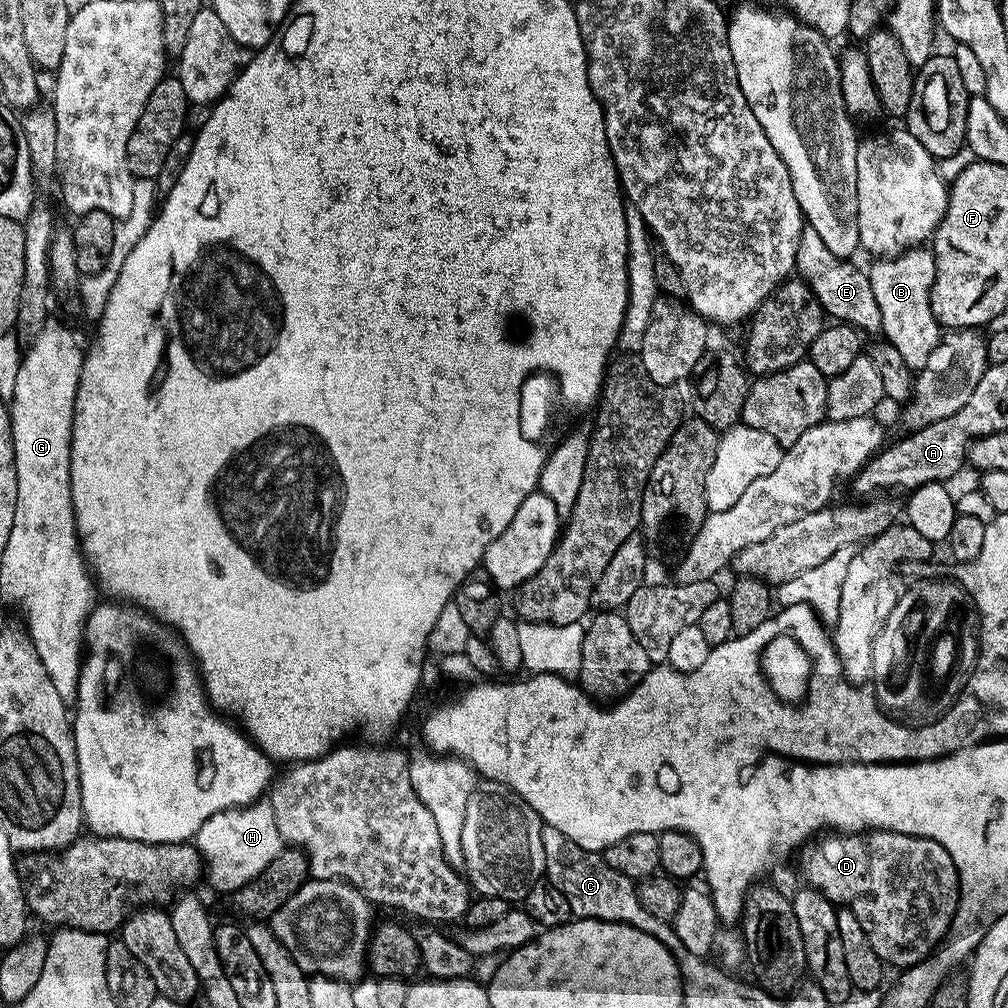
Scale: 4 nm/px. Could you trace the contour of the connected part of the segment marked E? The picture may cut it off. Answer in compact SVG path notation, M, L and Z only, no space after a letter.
M806 226L800 231L795 275L808 283L810 290L824 307L825 313L833 321L848 324L861 334L879 333L882 329L882 310L878 310L870 278L863 267L855 268L852 263L851 259L835 256L826 246L826 242L818 238L818 230Z

